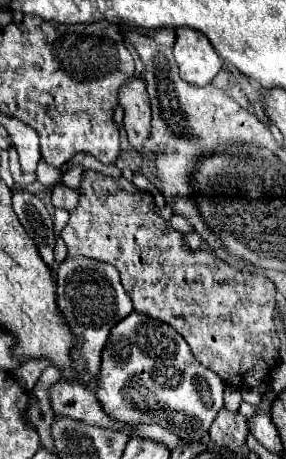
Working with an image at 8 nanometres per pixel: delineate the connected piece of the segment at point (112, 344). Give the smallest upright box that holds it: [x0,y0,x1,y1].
[97,312,225,442]

